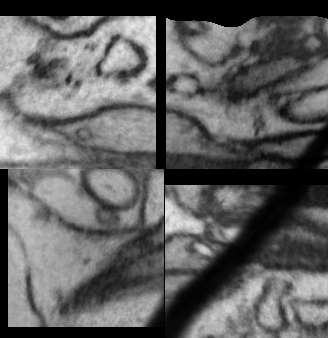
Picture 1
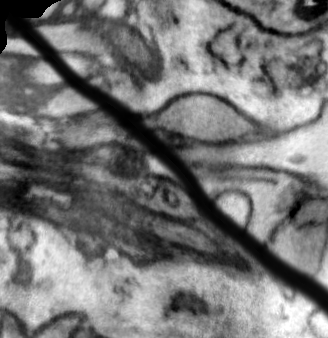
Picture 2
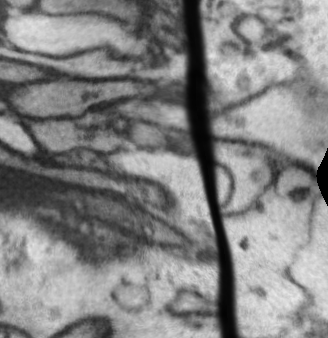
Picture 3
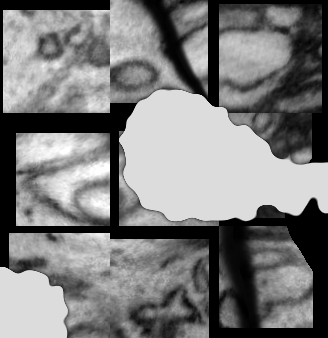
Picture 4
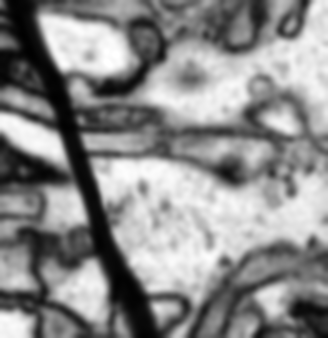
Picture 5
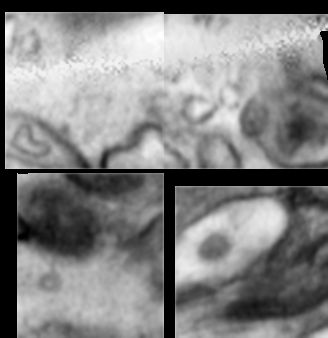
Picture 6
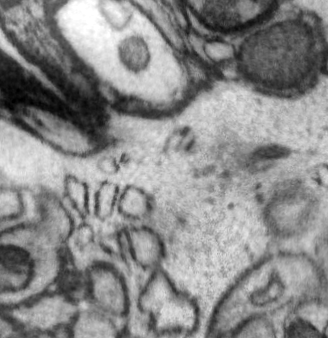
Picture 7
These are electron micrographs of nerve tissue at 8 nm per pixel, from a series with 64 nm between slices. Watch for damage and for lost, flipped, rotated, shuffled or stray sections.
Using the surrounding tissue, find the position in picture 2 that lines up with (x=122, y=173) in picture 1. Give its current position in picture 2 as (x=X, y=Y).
(x=222, y=199)

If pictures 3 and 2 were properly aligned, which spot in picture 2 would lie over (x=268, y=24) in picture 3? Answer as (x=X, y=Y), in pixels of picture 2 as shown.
(x=291, y=64)

